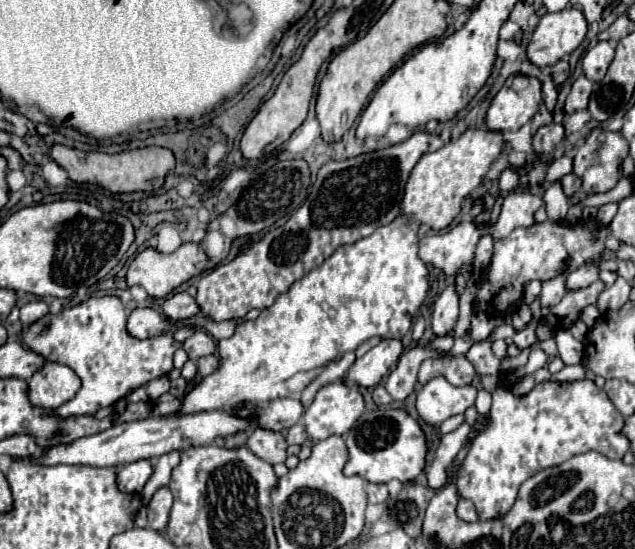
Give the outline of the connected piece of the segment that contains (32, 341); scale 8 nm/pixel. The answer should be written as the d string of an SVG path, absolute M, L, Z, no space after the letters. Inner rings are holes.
M91 297L75 307L63 309L57 315L47 313L35 323L21 329L21 345L45 361L55 361L71 367L79 379L79 393L51 411L55 417L93 415L101 407L111 407L115 401L127 397L133 389L167 375L173 369L173 353L181 347L173 335L157 339L135 339L127 333L127 309L119 297Z

